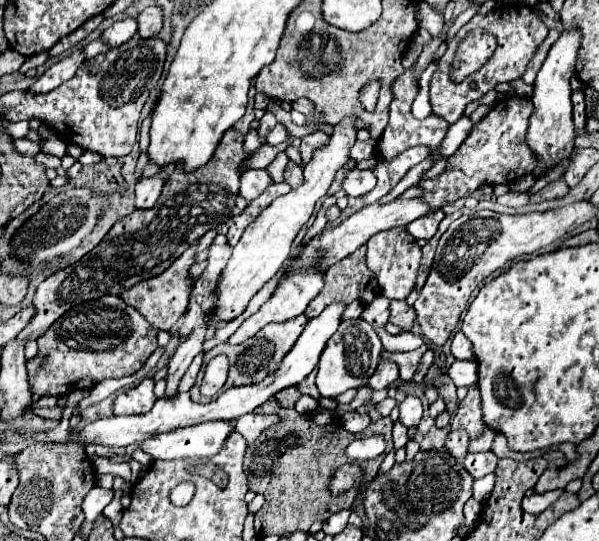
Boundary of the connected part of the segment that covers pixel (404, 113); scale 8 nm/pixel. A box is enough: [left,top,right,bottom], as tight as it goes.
[377,69,449,179]

